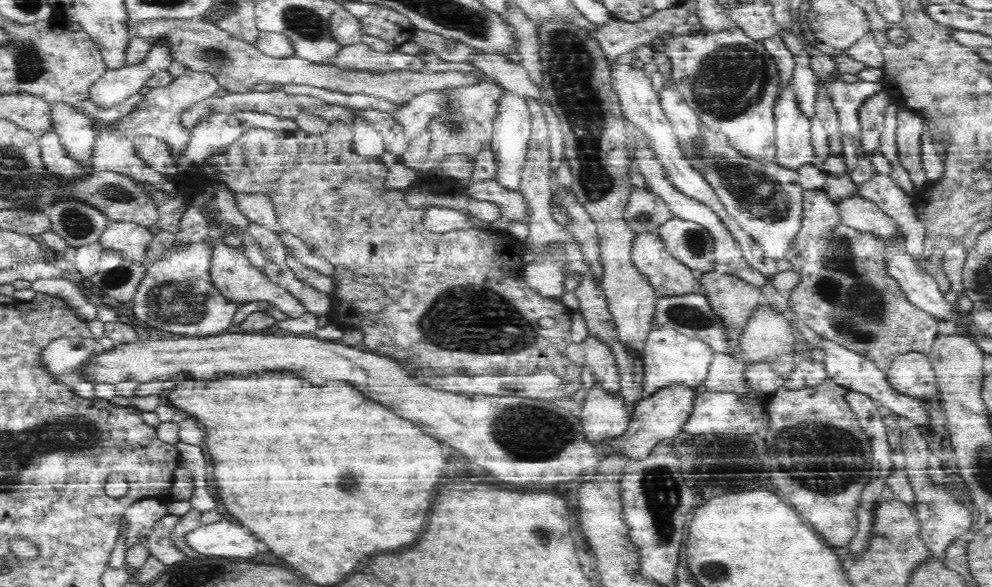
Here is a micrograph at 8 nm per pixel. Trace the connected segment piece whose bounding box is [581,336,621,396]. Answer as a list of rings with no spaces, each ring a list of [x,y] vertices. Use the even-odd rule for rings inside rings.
[[[587,336],[581,345],[585,354],[586,368],[592,375],[594,384],[600,385],[600,389],[608,396],[618,395],[621,389],[620,377],[610,349],[590,336]]]

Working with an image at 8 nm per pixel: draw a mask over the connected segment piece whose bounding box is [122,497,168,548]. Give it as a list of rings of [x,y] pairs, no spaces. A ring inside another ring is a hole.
[[[148,497],[133,502],[126,509],[125,516],[122,518],[128,527],[125,535],[128,548],[136,540],[138,534],[148,536],[154,522],[160,520],[164,515],[168,515],[166,500]]]

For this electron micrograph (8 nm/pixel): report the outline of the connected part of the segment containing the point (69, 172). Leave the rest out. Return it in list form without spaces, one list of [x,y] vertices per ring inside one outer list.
[[[46,130],[38,138],[38,146],[41,148],[41,159],[44,160],[48,171],[56,174],[64,174],[64,177],[72,177],[73,174],[84,174],[84,170],[89,165],[82,164],[74,159],[70,159],[64,149],[62,143],[54,130]]]

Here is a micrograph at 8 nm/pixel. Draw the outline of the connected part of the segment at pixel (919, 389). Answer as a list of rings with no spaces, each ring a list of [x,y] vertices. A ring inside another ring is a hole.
[[[914,350],[897,356],[886,373],[888,382],[898,392],[914,397],[933,396],[938,392],[933,362],[925,352]]]

